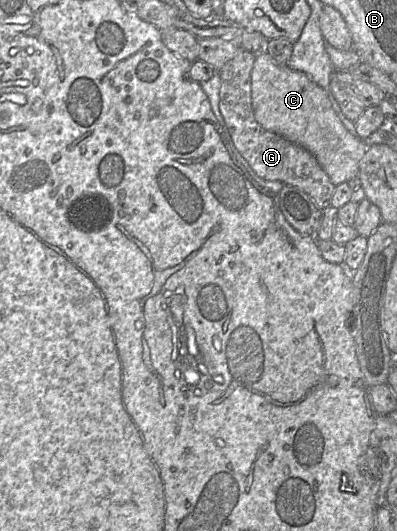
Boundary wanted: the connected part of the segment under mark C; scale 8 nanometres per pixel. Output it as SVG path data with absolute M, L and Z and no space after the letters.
M267 53L259 54L251 71L251 100L259 125L313 154L332 184L347 183L358 175L360 160L370 145L345 128L326 92L305 73L277 64Z

